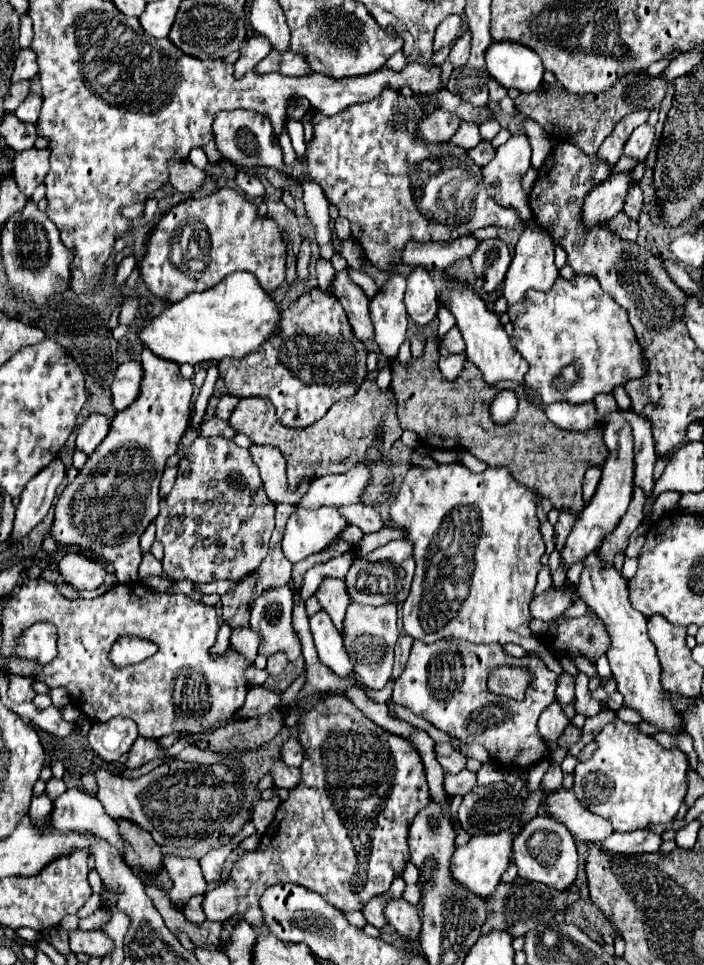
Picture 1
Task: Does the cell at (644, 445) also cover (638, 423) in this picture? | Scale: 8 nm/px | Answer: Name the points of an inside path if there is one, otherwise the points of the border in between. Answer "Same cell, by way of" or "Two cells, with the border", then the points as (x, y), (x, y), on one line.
Same cell, by way of (645, 444)

